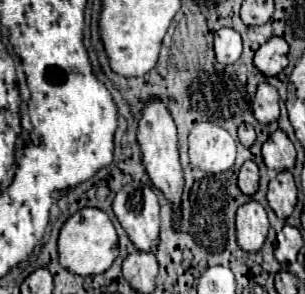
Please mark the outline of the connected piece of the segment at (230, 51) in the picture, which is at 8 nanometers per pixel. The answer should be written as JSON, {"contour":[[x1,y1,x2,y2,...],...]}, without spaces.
{"contour":[[221,28,215,32,215,54,217,54,217,62,221,64,233,64,239,60,243,52,243,44,241,44,241,36,237,30,233,28]]}

